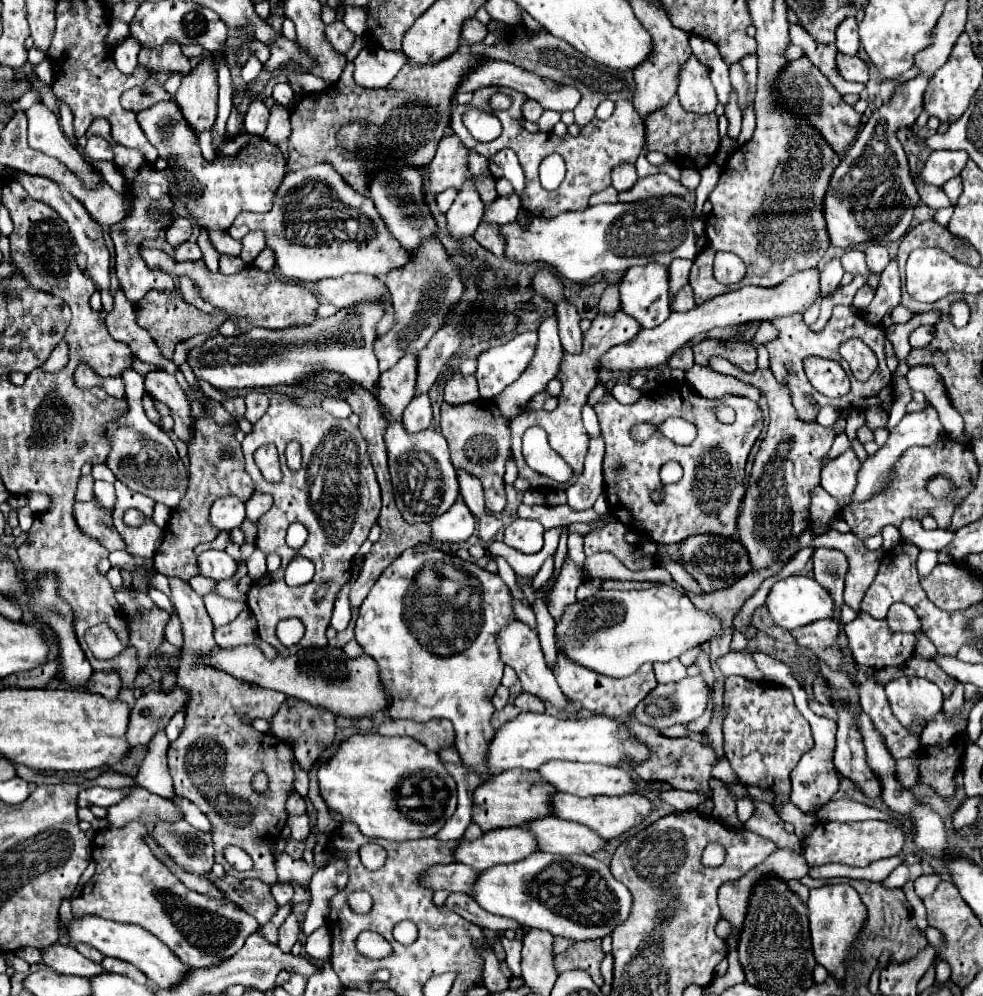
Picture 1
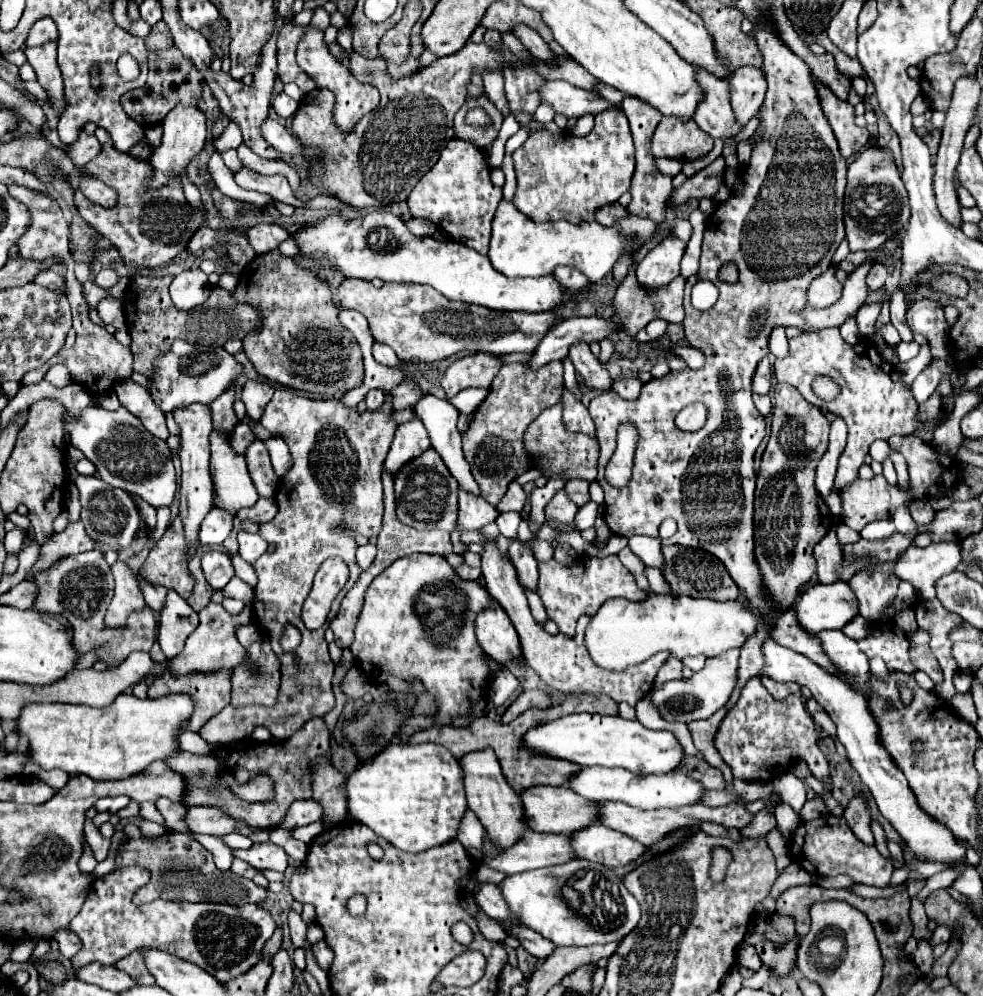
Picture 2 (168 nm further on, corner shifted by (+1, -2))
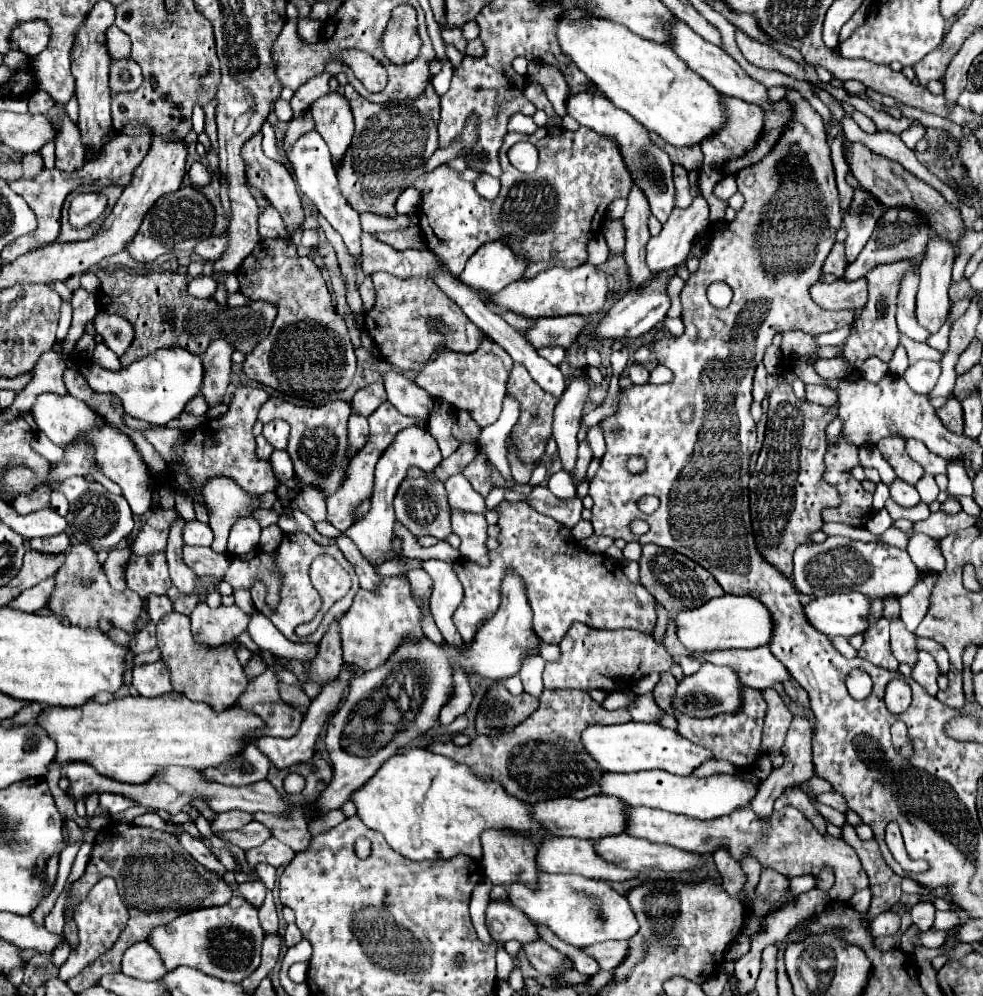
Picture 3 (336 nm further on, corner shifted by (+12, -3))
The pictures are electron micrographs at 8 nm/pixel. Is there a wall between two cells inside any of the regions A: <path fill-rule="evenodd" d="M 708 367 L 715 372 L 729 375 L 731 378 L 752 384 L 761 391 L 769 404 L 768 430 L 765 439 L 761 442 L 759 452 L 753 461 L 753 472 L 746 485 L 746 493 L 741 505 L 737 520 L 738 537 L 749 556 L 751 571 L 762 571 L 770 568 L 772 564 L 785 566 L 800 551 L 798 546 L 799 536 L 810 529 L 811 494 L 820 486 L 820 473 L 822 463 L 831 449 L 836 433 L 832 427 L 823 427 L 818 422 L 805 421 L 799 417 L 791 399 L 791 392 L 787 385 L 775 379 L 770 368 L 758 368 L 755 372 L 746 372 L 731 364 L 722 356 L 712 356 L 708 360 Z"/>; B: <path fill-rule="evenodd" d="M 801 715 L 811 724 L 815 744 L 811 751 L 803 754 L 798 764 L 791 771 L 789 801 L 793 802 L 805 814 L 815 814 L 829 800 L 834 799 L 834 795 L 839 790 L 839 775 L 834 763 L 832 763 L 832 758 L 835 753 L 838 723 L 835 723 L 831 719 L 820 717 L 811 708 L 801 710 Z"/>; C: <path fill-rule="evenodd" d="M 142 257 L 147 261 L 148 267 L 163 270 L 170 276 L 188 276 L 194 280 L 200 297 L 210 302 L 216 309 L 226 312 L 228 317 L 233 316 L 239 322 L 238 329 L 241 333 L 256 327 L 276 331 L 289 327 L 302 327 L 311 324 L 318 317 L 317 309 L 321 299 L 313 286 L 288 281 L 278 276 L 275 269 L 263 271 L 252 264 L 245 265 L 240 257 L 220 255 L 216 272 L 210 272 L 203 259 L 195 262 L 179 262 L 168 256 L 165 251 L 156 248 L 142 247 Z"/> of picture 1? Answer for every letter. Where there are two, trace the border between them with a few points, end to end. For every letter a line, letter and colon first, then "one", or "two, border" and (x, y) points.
A: one
B: one
C: two, border (246, 265), (238, 272), (232, 274), (223, 274), (217, 271)

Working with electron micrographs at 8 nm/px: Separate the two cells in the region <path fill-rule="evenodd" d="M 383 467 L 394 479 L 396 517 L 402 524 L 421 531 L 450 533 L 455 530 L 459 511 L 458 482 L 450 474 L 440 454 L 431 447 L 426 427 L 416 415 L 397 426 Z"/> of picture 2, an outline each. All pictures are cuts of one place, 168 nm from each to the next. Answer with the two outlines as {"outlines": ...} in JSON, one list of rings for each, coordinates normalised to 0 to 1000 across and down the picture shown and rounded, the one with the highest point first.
{"outlines":[[[[421,417],[417,423],[404,428],[390,469],[398,478],[403,477],[416,462],[429,457],[431,452],[437,450],[438,444],[433,429]]],[[[440,449],[416,462],[399,478],[402,486],[403,519],[409,526],[428,533],[463,532],[467,513],[467,487]]]]}

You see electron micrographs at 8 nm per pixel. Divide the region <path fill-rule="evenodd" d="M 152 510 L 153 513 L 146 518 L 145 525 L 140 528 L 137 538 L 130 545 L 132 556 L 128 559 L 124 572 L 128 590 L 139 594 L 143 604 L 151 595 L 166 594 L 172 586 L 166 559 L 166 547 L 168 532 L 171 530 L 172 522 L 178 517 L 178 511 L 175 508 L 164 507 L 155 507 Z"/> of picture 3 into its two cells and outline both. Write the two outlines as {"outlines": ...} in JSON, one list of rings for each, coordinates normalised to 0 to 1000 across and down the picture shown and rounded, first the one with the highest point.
{"outlines":[[[[158,509],[142,530],[139,540],[132,547],[134,556],[146,557],[169,554],[171,534],[175,524],[180,521],[181,513],[178,510]]],[[[169,554],[134,556],[126,576],[130,592],[141,596],[145,606],[154,597],[169,596],[175,588]]]]}

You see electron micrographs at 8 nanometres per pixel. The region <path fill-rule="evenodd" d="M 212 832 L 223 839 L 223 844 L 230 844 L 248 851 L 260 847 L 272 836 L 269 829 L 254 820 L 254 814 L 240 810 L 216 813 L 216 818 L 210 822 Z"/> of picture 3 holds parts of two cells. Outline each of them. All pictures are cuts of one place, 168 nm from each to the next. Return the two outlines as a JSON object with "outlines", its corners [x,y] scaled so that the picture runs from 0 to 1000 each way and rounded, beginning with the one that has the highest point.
{"outlines":[[[[244,813],[229,814],[220,816],[220,821],[214,825],[214,832],[218,837],[230,836],[231,834],[245,832],[257,823],[258,817],[255,816]]],[[[255,824],[251,826],[247,831],[242,833],[231,834],[230,836],[221,836],[220,840],[227,842],[227,847],[234,847],[237,850],[243,850],[247,854],[252,854],[258,850],[264,850],[267,846],[270,846],[277,837],[274,832],[262,826],[262,824]]]]}

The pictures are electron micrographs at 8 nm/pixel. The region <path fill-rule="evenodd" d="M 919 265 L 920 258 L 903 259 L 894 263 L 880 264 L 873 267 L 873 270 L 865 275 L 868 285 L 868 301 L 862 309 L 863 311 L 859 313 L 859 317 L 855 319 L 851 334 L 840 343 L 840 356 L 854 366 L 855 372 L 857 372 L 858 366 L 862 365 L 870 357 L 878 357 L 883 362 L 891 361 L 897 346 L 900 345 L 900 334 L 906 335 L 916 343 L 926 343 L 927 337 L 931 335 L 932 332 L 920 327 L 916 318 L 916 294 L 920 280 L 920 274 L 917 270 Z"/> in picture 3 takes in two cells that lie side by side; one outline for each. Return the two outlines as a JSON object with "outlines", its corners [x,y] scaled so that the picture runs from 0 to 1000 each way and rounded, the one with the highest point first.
{"outlines":[[[[936,259],[919,260],[909,264],[898,264],[888,268],[882,273],[880,281],[883,286],[883,302],[880,308],[870,320],[866,335],[855,344],[856,358],[864,362],[872,373],[873,367],[877,366],[885,358],[893,358],[898,363],[906,362],[913,347],[916,346],[916,332],[911,326],[911,305],[916,292],[916,281],[928,270],[936,266]]],[[[928,270],[916,281],[914,305],[911,305],[911,326],[916,335],[922,336],[932,344],[942,344],[948,333],[936,328],[932,319],[932,295],[934,293],[936,275]]]]}

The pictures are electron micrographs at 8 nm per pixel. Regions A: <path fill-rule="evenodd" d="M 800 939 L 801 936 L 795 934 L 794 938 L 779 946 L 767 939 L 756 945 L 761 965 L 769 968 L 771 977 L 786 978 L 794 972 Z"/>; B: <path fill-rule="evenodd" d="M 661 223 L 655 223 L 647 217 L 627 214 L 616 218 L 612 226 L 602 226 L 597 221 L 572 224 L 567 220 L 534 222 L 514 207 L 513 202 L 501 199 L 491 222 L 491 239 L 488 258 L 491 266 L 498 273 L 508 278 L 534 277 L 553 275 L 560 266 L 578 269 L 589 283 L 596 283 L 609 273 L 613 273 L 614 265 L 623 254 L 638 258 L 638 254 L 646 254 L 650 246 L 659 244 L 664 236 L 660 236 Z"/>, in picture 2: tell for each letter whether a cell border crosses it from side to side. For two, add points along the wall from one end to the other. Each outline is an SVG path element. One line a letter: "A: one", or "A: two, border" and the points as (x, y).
A: one
B: one

